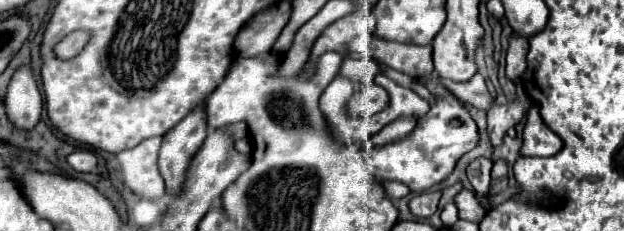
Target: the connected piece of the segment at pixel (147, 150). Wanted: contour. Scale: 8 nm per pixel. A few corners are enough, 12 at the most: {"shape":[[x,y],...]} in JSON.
{"shape":[[161,138],[117,154],[123,184],[151,202],[165,196]]}

